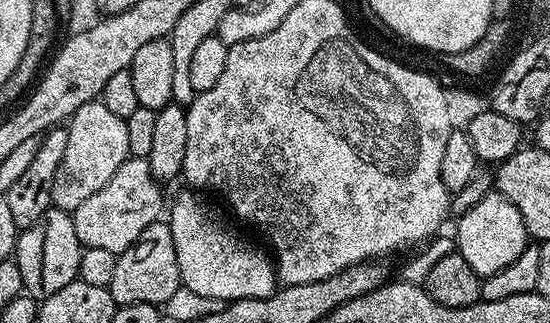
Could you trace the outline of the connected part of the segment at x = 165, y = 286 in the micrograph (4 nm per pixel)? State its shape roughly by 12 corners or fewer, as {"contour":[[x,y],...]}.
{"contour":[[166,221],[117,257],[116,307],[162,307],[181,290]]}

